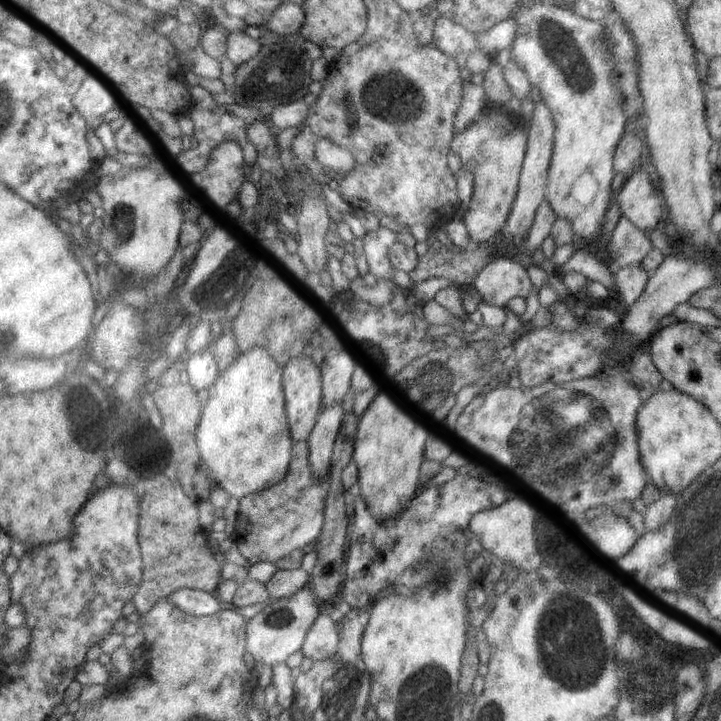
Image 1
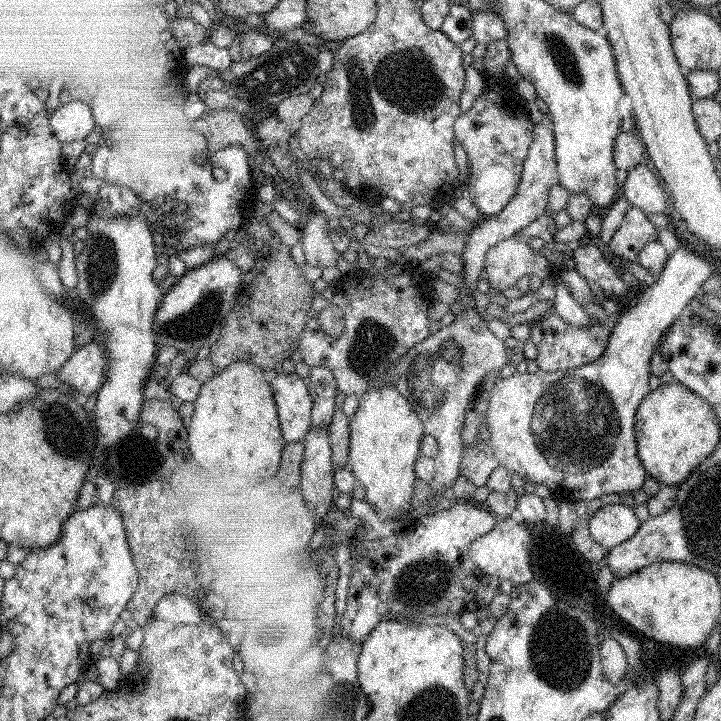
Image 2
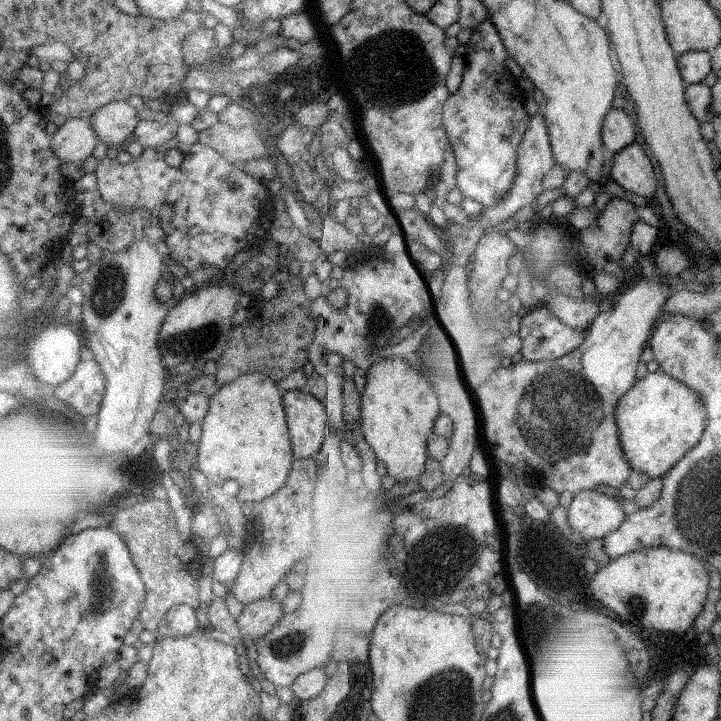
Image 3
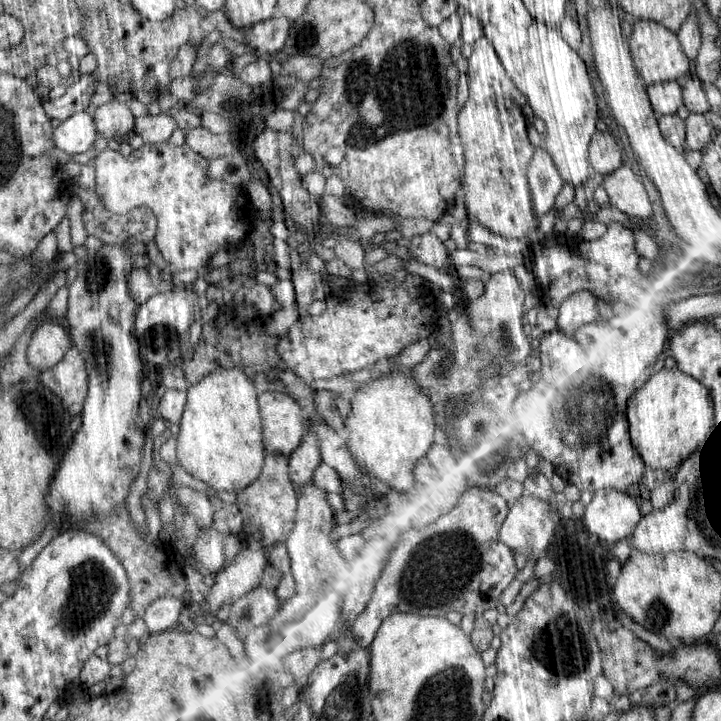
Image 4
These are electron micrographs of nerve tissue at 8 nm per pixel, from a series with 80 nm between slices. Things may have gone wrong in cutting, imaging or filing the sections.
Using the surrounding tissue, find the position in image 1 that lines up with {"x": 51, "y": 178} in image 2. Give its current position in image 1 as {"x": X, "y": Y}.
{"x": 69, "y": 154}

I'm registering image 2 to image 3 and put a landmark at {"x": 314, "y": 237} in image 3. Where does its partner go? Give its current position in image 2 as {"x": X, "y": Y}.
{"x": 301, "y": 225}

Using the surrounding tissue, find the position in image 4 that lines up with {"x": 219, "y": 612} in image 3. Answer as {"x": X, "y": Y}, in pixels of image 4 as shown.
{"x": 205, "y": 606}

